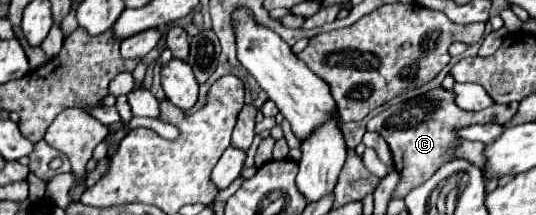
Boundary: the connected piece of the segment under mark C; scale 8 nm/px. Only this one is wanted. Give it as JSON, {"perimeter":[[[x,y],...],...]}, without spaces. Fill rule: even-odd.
{"perimeter":[[[438,86],[422,96],[388,106],[384,112],[368,120],[366,130],[378,132],[388,142],[392,150],[394,166],[400,174],[400,182],[392,198],[406,198],[410,190],[414,190],[418,184],[424,184],[442,164],[446,164],[452,158],[454,146],[462,142],[462,138],[458,136],[462,128],[472,124],[486,124],[486,122],[506,124],[516,116],[516,112],[518,112],[518,104],[494,104],[490,108],[484,108],[484,112],[462,110],[456,104],[454,90],[446,90]]]}

